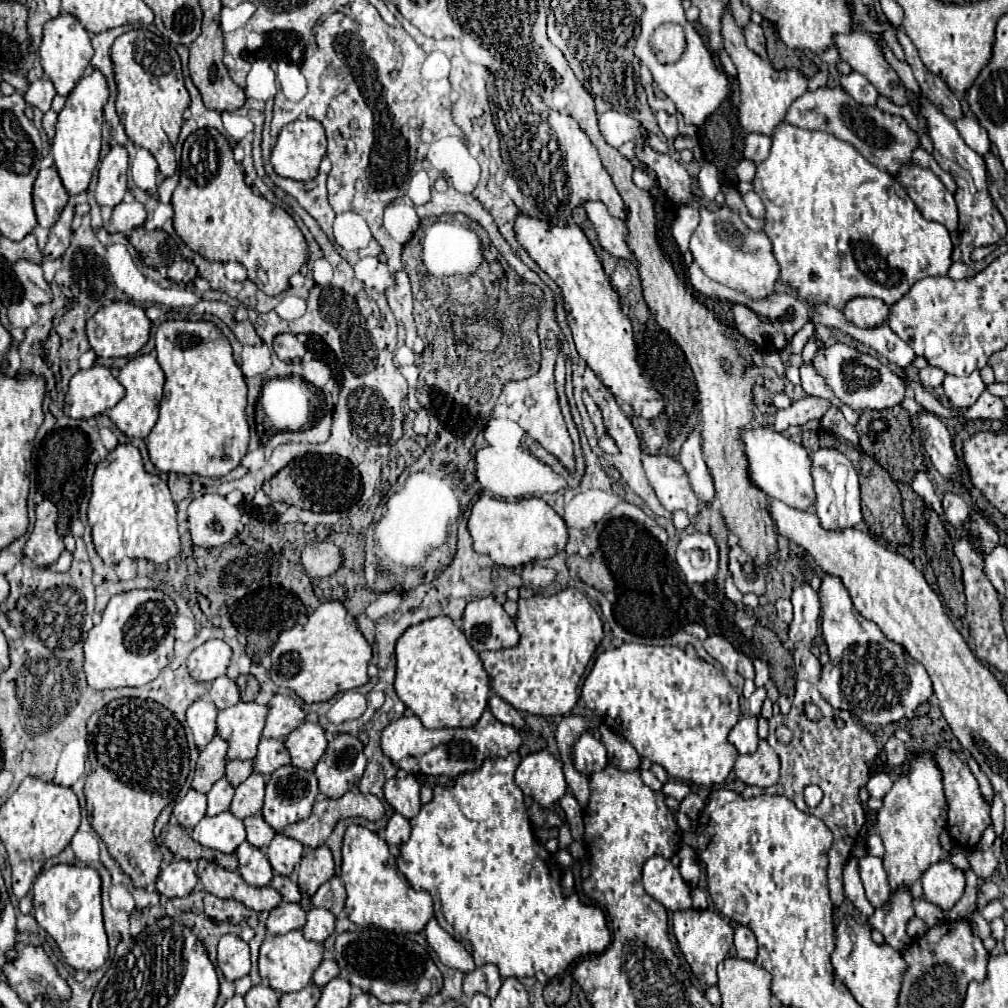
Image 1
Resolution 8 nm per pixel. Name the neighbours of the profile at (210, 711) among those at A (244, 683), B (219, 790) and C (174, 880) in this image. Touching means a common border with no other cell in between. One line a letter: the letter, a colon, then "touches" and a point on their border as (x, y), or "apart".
A: apart
B: apart
C: apart

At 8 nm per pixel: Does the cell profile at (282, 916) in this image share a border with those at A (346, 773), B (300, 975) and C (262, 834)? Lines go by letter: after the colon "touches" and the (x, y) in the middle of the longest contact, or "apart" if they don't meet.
A: apart
B: touches (284, 933)
C: apart

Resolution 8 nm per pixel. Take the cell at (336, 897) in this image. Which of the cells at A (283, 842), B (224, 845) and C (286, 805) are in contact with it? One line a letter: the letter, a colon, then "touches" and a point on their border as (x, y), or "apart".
A: apart
B: apart
C: apart

